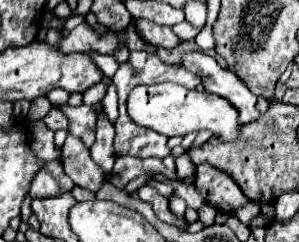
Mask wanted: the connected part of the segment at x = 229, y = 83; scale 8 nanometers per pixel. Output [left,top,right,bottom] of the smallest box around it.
[183,51,261,125]

